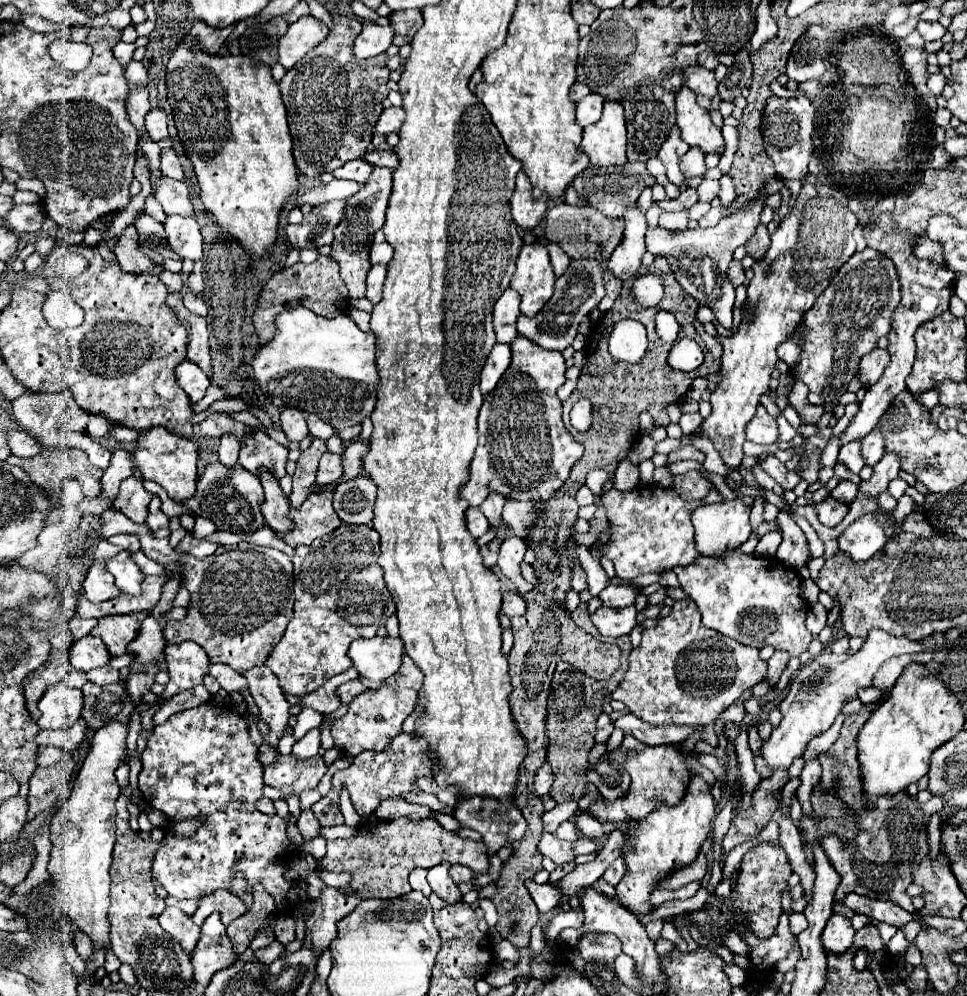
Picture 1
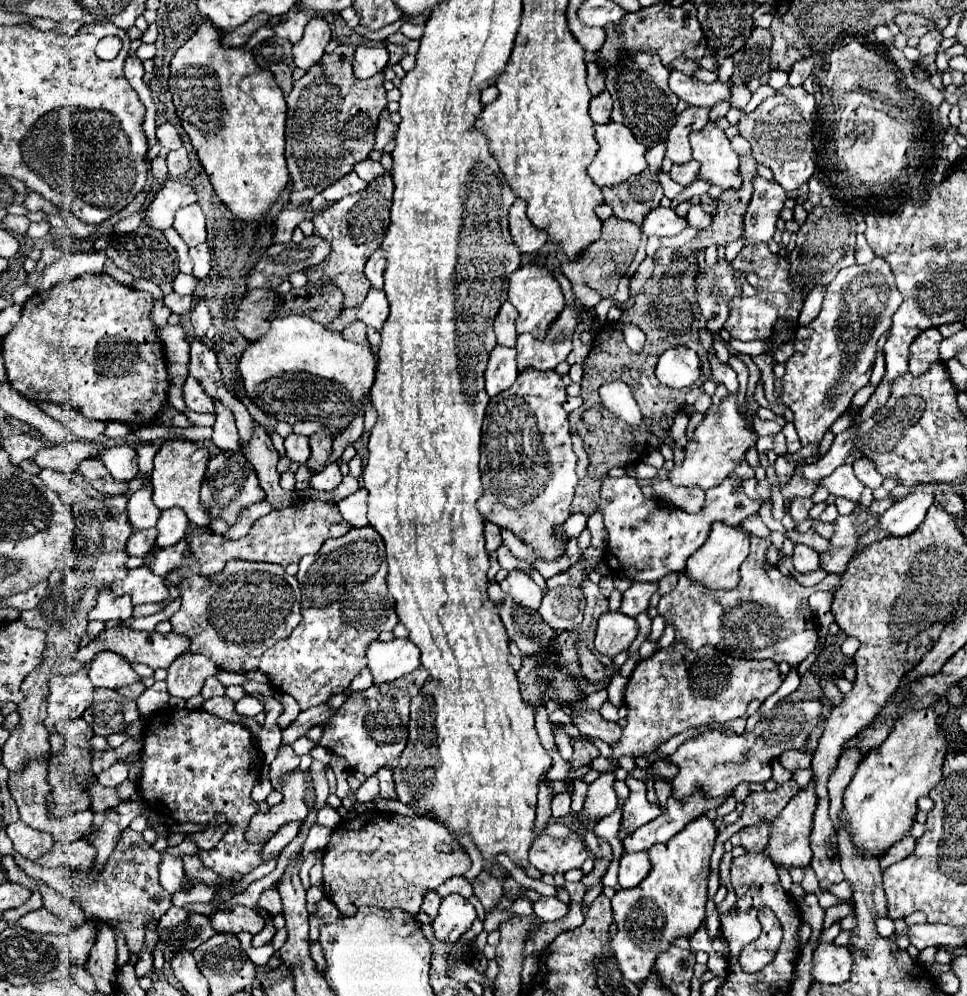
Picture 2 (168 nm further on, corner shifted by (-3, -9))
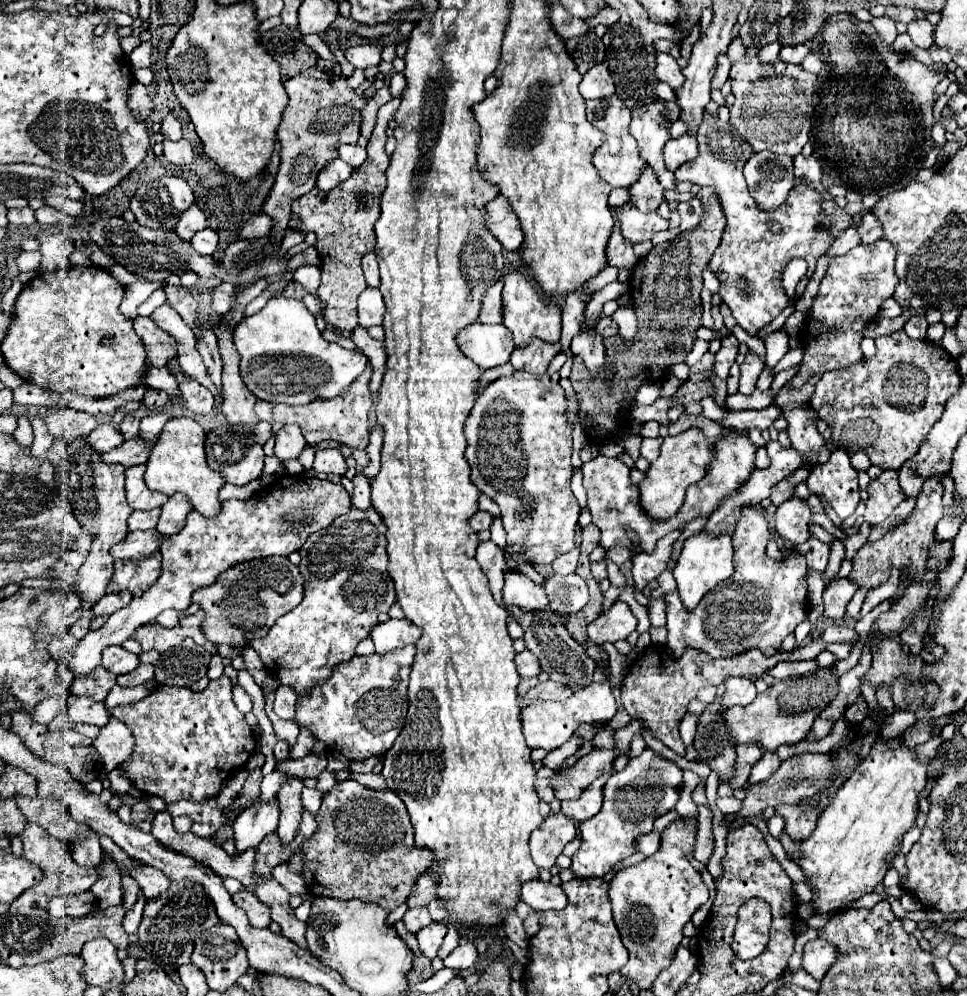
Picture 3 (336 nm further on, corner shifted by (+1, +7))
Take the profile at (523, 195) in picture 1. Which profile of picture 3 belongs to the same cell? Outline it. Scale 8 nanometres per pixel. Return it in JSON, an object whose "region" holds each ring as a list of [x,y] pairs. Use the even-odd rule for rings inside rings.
{"region":[[[497,196],[487,204],[487,228],[501,242],[503,250],[517,250],[523,244],[523,232],[517,216],[503,196]]]}

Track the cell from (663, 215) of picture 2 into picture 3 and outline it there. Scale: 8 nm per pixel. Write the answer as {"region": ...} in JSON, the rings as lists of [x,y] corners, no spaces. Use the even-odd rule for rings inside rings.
{"region":[[[623,204],[615,210],[615,216],[621,224],[621,236],[625,240],[631,240],[633,244],[647,242],[655,232],[669,228],[669,222],[657,216],[657,212],[643,214],[637,208],[633,208],[633,204]]]}

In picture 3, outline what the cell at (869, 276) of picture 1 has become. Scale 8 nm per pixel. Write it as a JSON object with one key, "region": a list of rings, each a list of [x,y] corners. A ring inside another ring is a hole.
{"region":[[[879,240],[875,244],[861,244],[853,250],[849,250],[843,256],[835,256],[827,268],[825,278],[821,280],[821,288],[819,288],[819,296],[813,304],[813,310],[809,314],[809,322],[807,322],[807,340],[805,340],[805,358],[803,358],[803,366],[801,372],[783,388],[783,396],[777,396],[777,402],[783,404],[781,408],[785,410],[785,418],[789,422],[787,434],[791,438],[791,446],[801,452],[801,456],[805,456],[805,460],[809,460],[809,466],[817,466],[817,464],[825,464],[825,460],[829,460],[831,452],[829,448],[825,448],[825,440],[823,436],[817,432],[813,418],[817,416],[813,410],[805,410],[801,406],[803,400],[811,400],[813,396],[813,388],[817,384],[817,380],[821,378],[821,374],[829,372],[829,370],[837,370],[837,368],[845,368],[857,360],[863,358],[863,352],[859,348],[861,342],[861,330],[865,328],[865,324],[869,322],[869,318],[875,318],[881,310],[881,304],[893,296],[895,286],[899,284],[899,278],[895,274],[895,248],[893,244],[889,244],[887,240]]]}

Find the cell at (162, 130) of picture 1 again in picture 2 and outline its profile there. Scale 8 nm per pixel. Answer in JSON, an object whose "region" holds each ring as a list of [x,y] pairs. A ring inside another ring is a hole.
{"region":[[[165,122],[165,124],[161,124],[157,128],[157,138],[159,138],[159,144],[165,146],[165,148],[169,148],[169,150],[177,150],[177,148],[183,146],[177,128],[171,122]]]}

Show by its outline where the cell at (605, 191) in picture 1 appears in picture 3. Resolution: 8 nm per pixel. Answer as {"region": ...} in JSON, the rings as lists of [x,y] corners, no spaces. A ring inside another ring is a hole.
{"region":[[[649,166],[641,172],[641,178],[629,188],[629,192],[631,192],[629,202],[635,204],[641,212],[655,212],[659,204],[665,200],[663,188]]]}

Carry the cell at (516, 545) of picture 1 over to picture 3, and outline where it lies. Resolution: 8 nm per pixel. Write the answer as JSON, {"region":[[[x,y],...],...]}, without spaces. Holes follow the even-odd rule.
{"region":[[[505,570],[503,600],[507,606],[515,606],[521,612],[537,612],[549,606],[549,598],[541,586],[531,582],[525,574],[509,570]]]}

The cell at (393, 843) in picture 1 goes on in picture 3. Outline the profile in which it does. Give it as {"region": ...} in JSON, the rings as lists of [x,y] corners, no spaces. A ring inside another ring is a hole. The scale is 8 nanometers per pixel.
{"region":[[[345,780],[325,792],[321,800],[315,816],[317,832],[309,840],[297,832],[293,844],[285,848],[277,832],[265,836],[255,852],[255,876],[271,878],[271,870],[277,864],[285,864],[295,852],[301,852],[305,860],[301,876],[311,896],[337,900],[359,898],[387,910],[401,906],[415,878],[433,864],[433,852],[413,844],[413,826],[401,798],[385,788],[371,790],[355,780]]]}

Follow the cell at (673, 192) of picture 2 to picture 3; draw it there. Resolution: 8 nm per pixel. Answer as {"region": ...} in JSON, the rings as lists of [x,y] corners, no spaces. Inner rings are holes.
{"region":[[[655,100],[651,104],[645,104],[641,108],[631,110],[631,124],[629,132],[639,144],[641,158],[653,168],[657,180],[665,190],[673,190],[677,180],[671,170],[667,170],[663,162],[663,146],[671,138],[669,128],[671,122],[667,122],[667,106],[663,100]]]}

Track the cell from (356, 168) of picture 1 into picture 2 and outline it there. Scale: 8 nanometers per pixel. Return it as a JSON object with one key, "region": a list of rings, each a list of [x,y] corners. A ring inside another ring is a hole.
{"region":[[[349,172],[349,176],[343,176],[341,180],[333,182],[329,188],[325,188],[321,194],[327,202],[337,202],[341,200],[343,196],[347,194],[355,194],[355,192],[361,192],[363,188],[367,186],[365,180],[361,180],[355,172]]]}

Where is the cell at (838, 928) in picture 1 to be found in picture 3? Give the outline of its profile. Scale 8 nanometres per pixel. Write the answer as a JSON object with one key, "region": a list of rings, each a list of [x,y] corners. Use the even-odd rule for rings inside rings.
{"region":[[[811,940],[805,944],[803,950],[803,968],[815,978],[815,980],[823,980],[825,972],[831,968],[831,964],[837,960],[837,948],[823,940]]]}

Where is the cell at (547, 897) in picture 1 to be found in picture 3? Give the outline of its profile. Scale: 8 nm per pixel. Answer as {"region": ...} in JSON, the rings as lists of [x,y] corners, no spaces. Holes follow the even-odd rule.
{"region":[[[533,880],[525,882],[521,888],[521,900],[529,904],[533,910],[563,910],[567,906],[567,896],[561,886],[551,882]]]}

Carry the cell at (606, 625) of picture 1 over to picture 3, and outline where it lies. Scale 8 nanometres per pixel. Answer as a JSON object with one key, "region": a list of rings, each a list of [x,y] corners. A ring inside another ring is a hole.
{"region":[[[617,600],[611,610],[601,614],[597,620],[593,620],[587,626],[587,636],[595,644],[605,644],[605,642],[617,642],[625,640],[633,630],[637,628],[637,618],[629,610],[629,606],[621,600]]]}

